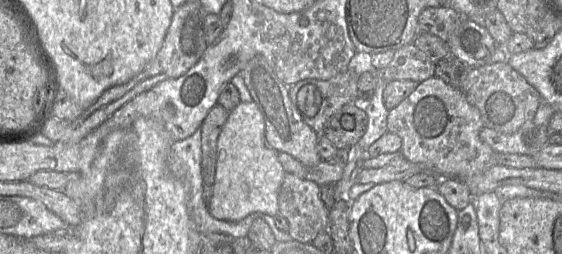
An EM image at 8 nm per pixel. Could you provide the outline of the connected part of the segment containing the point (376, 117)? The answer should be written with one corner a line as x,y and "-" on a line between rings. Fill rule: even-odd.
379,78
376,90
369,100
356,99
355,105
363,109
368,117
366,132
356,144
367,152
368,148
388,131
387,116
389,110
384,105
383,93
386,82

